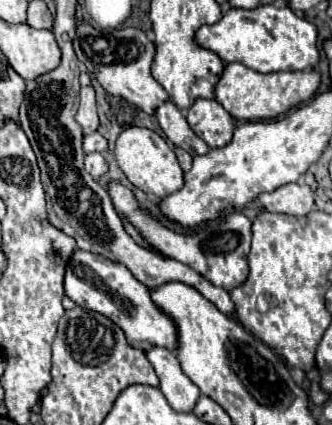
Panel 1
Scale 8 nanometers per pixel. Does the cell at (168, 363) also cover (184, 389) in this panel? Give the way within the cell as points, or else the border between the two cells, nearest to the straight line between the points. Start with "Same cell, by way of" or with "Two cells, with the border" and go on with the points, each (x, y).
Same cell, by way of (175, 376)

